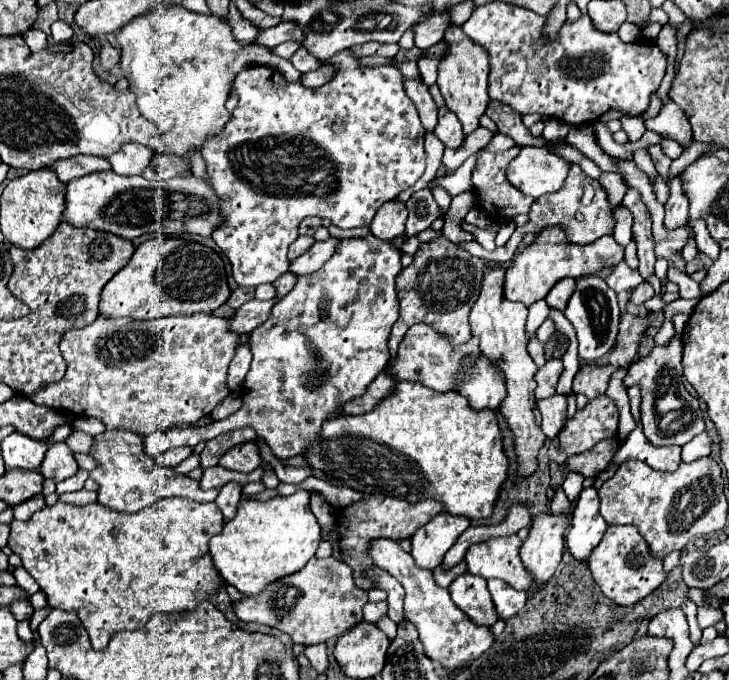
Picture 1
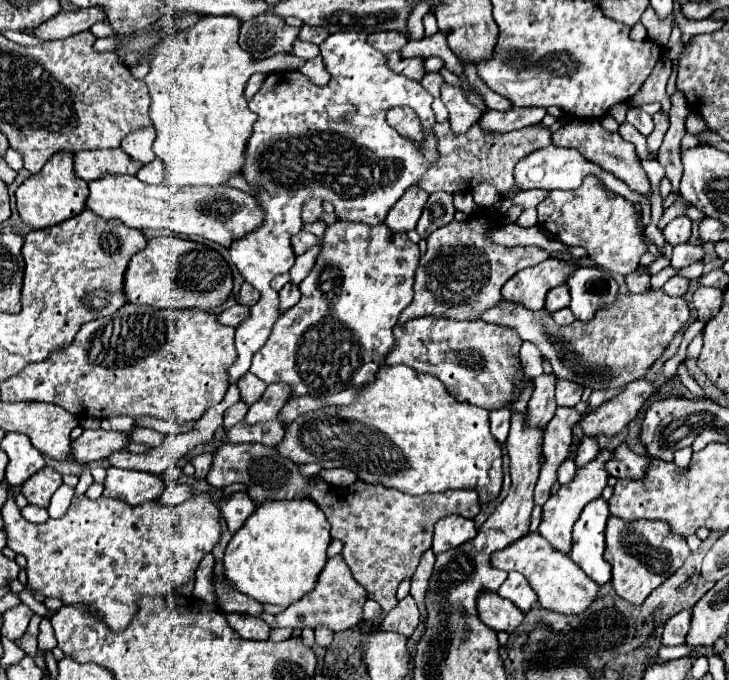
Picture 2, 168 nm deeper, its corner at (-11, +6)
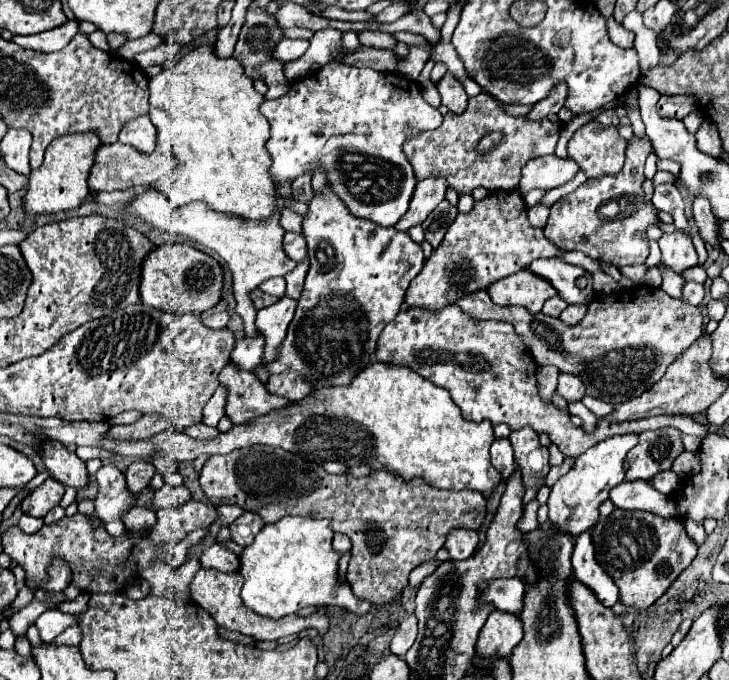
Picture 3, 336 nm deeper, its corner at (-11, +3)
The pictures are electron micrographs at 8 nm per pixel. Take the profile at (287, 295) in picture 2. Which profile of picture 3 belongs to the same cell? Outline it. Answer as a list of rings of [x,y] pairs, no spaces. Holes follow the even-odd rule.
[[[286,295],[266,307],[266,309],[260,309],[258,311],[258,317],[256,317],[256,327],[258,331],[262,333],[264,337],[264,361],[260,367],[256,367],[256,377],[266,385],[268,381],[268,371],[264,371],[264,367],[268,363],[272,363],[272,359],[276,359],[276,355],[280,353],[280,343],[284,341],[284,335],[288,331],[288,325],[294,317],[294,309],[296,309],[296,301],[294,299],[288,299]]]

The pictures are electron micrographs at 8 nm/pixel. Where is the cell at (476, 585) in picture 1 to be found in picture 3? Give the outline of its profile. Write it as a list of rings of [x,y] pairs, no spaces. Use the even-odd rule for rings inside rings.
[[[492,611],[478,635],[476,655],[478,657],[508,657],[510,651],[522,639],[520,619],[512,613]]]

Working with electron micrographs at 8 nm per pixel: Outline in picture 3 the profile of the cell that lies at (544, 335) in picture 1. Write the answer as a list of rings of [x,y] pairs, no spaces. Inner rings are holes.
[[[568,305],[560,313],[560,321],[566,325],[576,325],[586,315],[586,305]]]

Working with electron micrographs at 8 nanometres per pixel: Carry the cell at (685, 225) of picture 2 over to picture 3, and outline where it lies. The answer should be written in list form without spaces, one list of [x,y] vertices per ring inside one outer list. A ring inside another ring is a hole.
[[[682,231],[664,233],[658,243],[662,251],[662,265],[672,269],[674,273],[682,275],[686,269],[698,265],[698,255],[694,251],[692,239]]]

